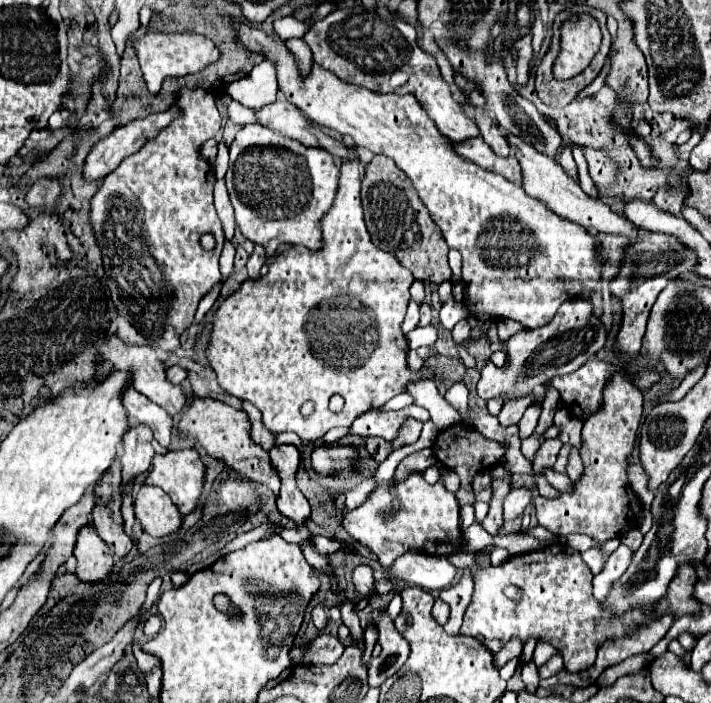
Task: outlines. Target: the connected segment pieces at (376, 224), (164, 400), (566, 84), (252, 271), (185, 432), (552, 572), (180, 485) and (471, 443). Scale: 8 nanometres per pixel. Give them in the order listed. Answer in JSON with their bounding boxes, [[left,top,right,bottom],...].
[[361,155,451,281],[101,337,187,415],[535,9,611,107],[247,245,265,281],[177,397,279,495],[447,543,649,673],[147,449,205,515],[433,423,505,507]]

